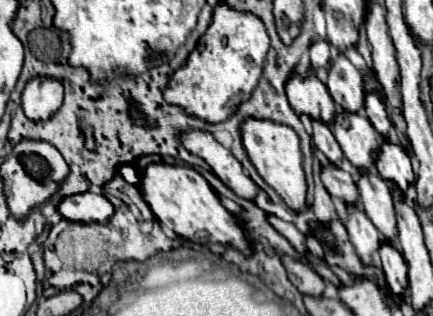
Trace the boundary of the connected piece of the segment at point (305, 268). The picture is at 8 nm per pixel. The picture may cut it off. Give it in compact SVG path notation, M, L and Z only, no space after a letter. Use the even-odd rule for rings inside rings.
M281 254L281 262L289 274L289 280L301 290L301 294L313 294L321 296L323 294L323 278L305 262L299 262L287 254Z

